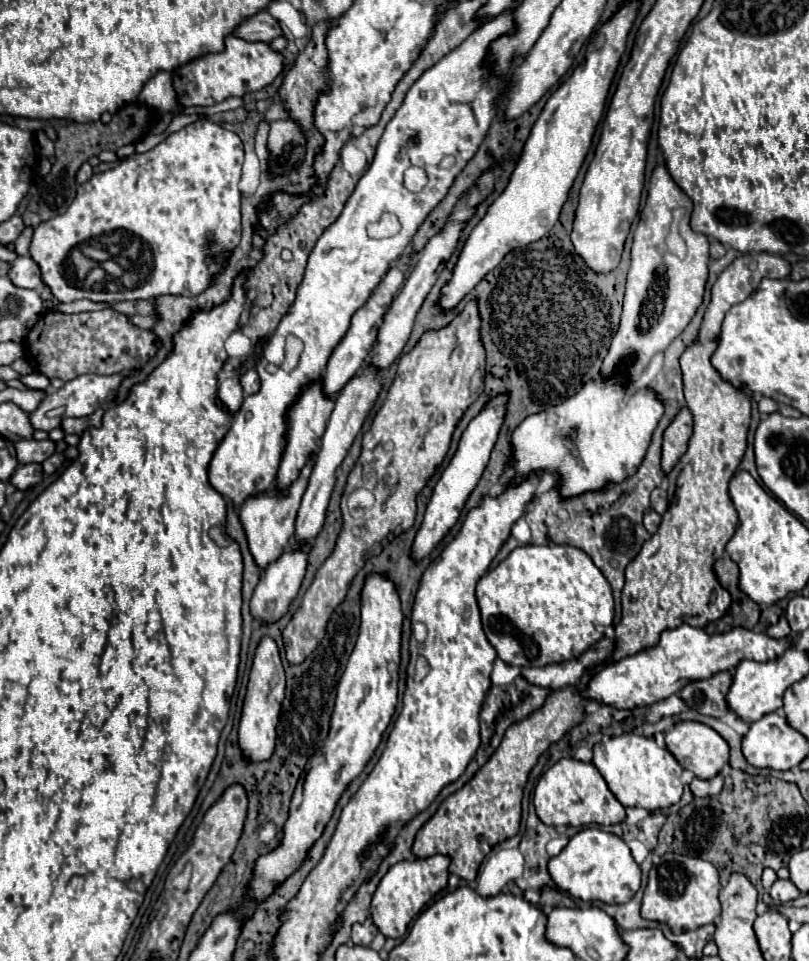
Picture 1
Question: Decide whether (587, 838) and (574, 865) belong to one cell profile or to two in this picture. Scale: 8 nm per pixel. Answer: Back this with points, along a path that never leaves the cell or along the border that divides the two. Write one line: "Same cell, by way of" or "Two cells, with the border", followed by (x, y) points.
Same cell, by way of (579, 866)

